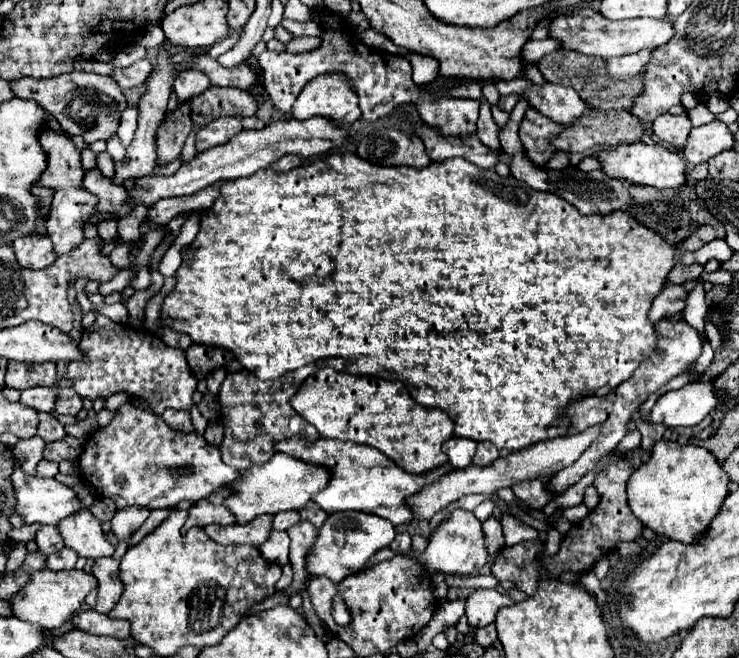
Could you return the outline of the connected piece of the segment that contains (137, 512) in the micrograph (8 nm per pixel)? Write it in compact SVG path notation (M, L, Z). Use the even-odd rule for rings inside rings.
M131 506L131 508L119 510L111 520L111 532L119 540L129 542L133 532L147 520L147 516L149 516L149 510L141 508L141 506Z

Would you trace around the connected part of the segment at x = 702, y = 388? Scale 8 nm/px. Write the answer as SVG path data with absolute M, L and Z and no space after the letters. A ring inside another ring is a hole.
M695 382L683 386L681 390L663 394L643 416L643 422L663 424L667 428L695 426L719 404L721 398L715 396L713 382Z

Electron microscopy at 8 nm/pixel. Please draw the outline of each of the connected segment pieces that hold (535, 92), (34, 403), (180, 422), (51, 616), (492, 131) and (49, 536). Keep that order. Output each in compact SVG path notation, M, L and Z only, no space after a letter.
M557 84L531 86L521 92L521 98L525 98L531 108L557 124L573 124L589 110L573 88L563 88Z
M35 386L27 388L21 392L19 402L27 404L29 408L35 408L37 412L51 412L55 408L55 392L57 388L45 388L45 386Z
M165 410L161 416L169 428L175 428L179 432L189 432L189 412L185 410Z
M43 568L41 572L33 572L27 580L27 584L11 596L11 612L15 618L37 624L43 630L55 630L61 628L67 620L71 620L81 608L85 596L97 588L97 580L93 574L81 572L81 570L61 570L53 572Z
M481 100L481 108L479 108L479 120L477 120L477 136L481 142L487 144L487 148L491 148L493 152L497 152L501 146L499 146L499 140L497 140L497 132L499 132L499 126L493 122L491 118L491 108L489 108L489 102L487 100Z
M41 526L39 532L37 532L35 542L37 542L39 552L43 552L45 556L49 556L53 552L59 552L63 548L63 538L59 536L57 528L43 528Z

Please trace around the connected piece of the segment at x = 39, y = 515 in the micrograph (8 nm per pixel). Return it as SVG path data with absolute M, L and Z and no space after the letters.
M15 459L15 472L11 476L13 488L15 488L15 514L19 514L25 524L59 524L69 514L75 514L81 510L81 502L73 494L73 490L55 478L41 478L41 476L29 476L20 468L19 461Z

